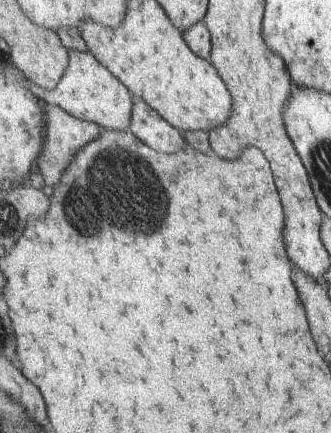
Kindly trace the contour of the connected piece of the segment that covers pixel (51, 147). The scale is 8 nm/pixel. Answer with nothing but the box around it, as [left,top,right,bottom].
[36,104,100,188]

